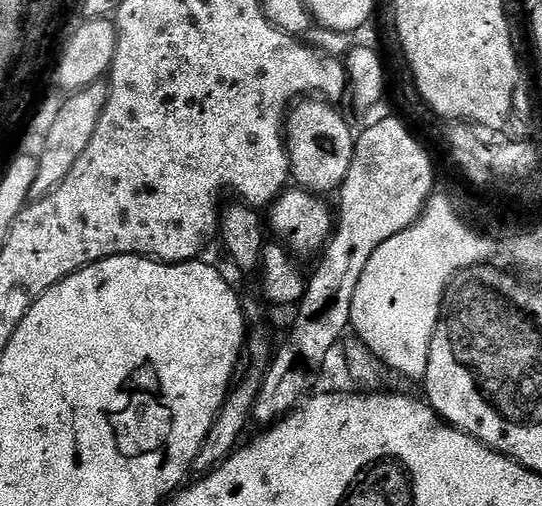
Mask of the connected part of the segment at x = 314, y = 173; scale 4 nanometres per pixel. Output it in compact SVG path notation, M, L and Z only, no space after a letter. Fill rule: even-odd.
M301 99L296 102L290 108L287 114L287 120L285 122L285 144L289 151L289 167L291 170L291 177L294 182L300 188L309 190L310 193L314 195L329 195L325 193L329 193L332 191L340 190L341 184L347 179L347 171L351 171L351 159L353 158L353 146L355 144L355 129L352 129L351 126L345 122L345 117L343 114L337 110L337 107L334 107L330 102L324 99Z

